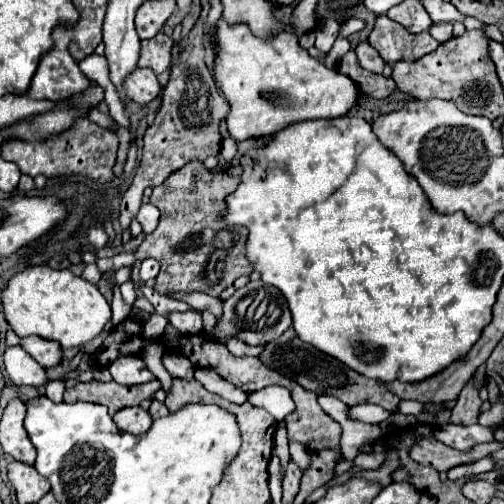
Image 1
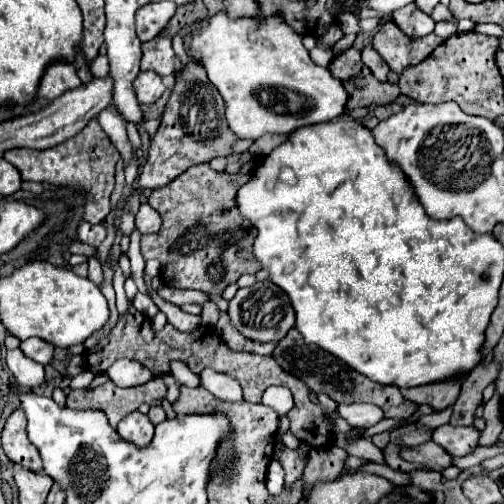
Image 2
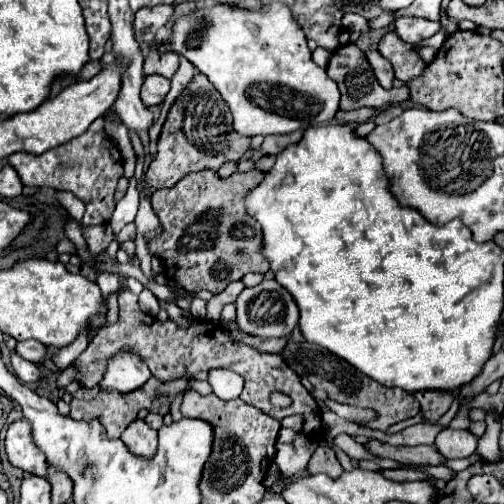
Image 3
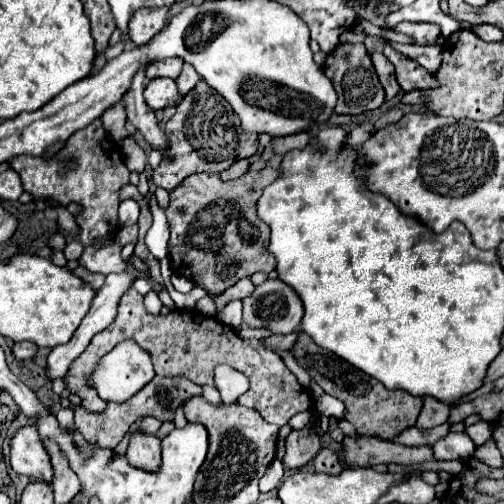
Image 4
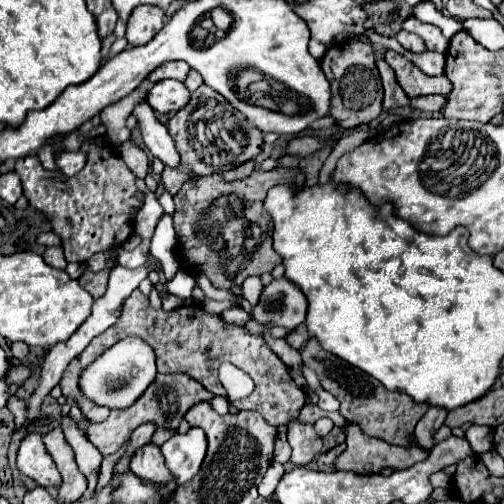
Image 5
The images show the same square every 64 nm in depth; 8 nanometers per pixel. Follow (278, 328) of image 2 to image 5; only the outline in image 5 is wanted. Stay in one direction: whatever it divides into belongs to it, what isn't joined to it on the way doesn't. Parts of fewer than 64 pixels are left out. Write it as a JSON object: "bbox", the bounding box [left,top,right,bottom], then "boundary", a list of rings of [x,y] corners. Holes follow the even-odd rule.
{"bbox":[252,278,308,330],"boundary":[[[288,278],[270,282],[262,292],[260,302],[252,308],[252,316],[256,322],[274,322],[276,326],[284,326],[288,330],[304,324],[306,312],[308,302],[304,292]]]}

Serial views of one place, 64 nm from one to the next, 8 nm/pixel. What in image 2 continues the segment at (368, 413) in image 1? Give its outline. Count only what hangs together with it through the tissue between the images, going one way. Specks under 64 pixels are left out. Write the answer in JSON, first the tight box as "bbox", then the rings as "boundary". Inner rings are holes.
{"bbox":[336,404,384,428],"boundary":[[[338,404],[336,412],[356,428],[370,428],[384,418],[384,412],[374,404]]]}

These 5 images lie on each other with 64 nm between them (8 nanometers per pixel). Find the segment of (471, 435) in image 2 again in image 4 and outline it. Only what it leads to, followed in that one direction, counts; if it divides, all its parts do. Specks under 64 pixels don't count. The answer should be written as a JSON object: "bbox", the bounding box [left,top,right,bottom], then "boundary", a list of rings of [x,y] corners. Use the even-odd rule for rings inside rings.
{"bbox":[434,432,474,462],"boundary":[[[450,432],[442,440],[438,440],[434,446],[434,460],[458,460],[466,462],[474,456],[474,442],[468,438],[466,432]]]}

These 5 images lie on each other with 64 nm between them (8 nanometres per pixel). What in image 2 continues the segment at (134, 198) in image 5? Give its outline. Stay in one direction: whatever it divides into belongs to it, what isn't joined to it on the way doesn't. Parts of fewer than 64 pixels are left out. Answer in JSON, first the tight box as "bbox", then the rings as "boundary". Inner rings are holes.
{"bbox":[4,120,120,224],"boundary":[[[90,120],[88,128],[84,128],[74,138],[48,148],[48,150],[28,150],[14,148],[4,154],[4,160],[14,164],[22,176],[22,180],[30,182],[50,182],[56,186],[70,186],[76,192],[86,192],[86,210],[84,220],[90,224],[100,224],[112,210],[110,194],[114,190],[114,172],[120,154],[116,146],[110,142],[106,132],[100,128],[98,120]],[[106,138],[106,142],[104,142]]]}

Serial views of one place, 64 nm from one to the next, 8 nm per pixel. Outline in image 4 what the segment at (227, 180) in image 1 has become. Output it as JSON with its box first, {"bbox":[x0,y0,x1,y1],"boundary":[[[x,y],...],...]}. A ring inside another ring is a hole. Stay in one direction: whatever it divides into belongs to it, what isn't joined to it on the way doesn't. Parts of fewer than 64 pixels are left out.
{"bbox":[166,168,280,294],"boundary":[[[264,168],[260,172],[250,170],[228,182],[224,182],[220,174],[188,176],[176,190],[170,192],[170,206],[166,208],[174,266],[208,266],[194,284],[208,288],[212,294],[222,294],[240,278],[252,276],[254,272],[272,272],[276,268],[276,260],[268,252],[270,232],[256,216],[256,200],[278,176],[280,170],[274,168]],[[186,250],[196,250],[196,264],[194,260],[186,260],[186,254],[190,254]]]}

